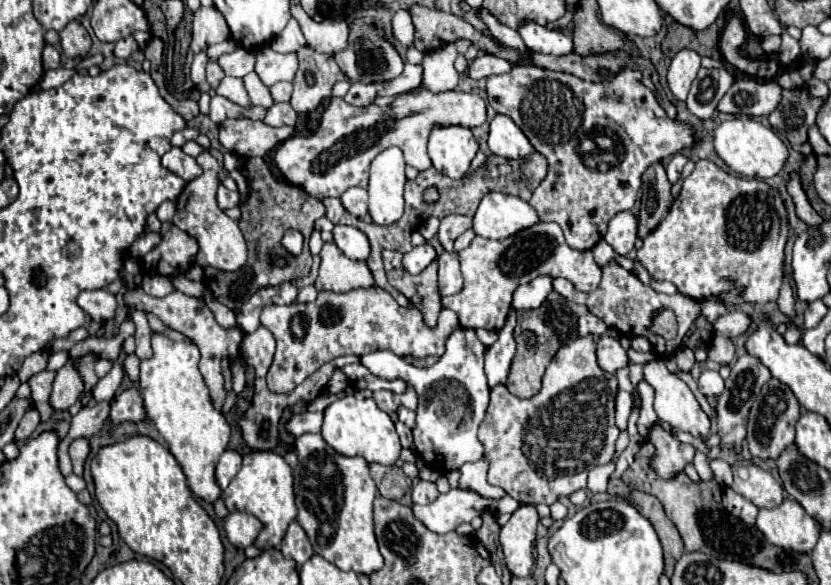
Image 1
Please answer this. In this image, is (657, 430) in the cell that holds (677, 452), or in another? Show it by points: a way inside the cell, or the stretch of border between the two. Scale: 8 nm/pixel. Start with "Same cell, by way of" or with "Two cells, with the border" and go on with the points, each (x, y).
Same cell, by way of (668, 456)

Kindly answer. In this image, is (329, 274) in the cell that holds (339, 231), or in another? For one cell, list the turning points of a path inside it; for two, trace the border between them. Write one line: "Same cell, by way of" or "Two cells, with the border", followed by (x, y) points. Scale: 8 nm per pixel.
Two cells, with the border (333, 241), (333, 243), (336, 244), (336, 246), (338, 246), (338, 248), (348, 258), (351, 258), (352, 260), (366, 261)

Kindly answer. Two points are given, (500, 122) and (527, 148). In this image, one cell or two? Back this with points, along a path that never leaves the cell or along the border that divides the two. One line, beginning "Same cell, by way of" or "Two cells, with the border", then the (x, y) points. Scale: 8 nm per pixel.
Same cell, by way of (511, 138)

